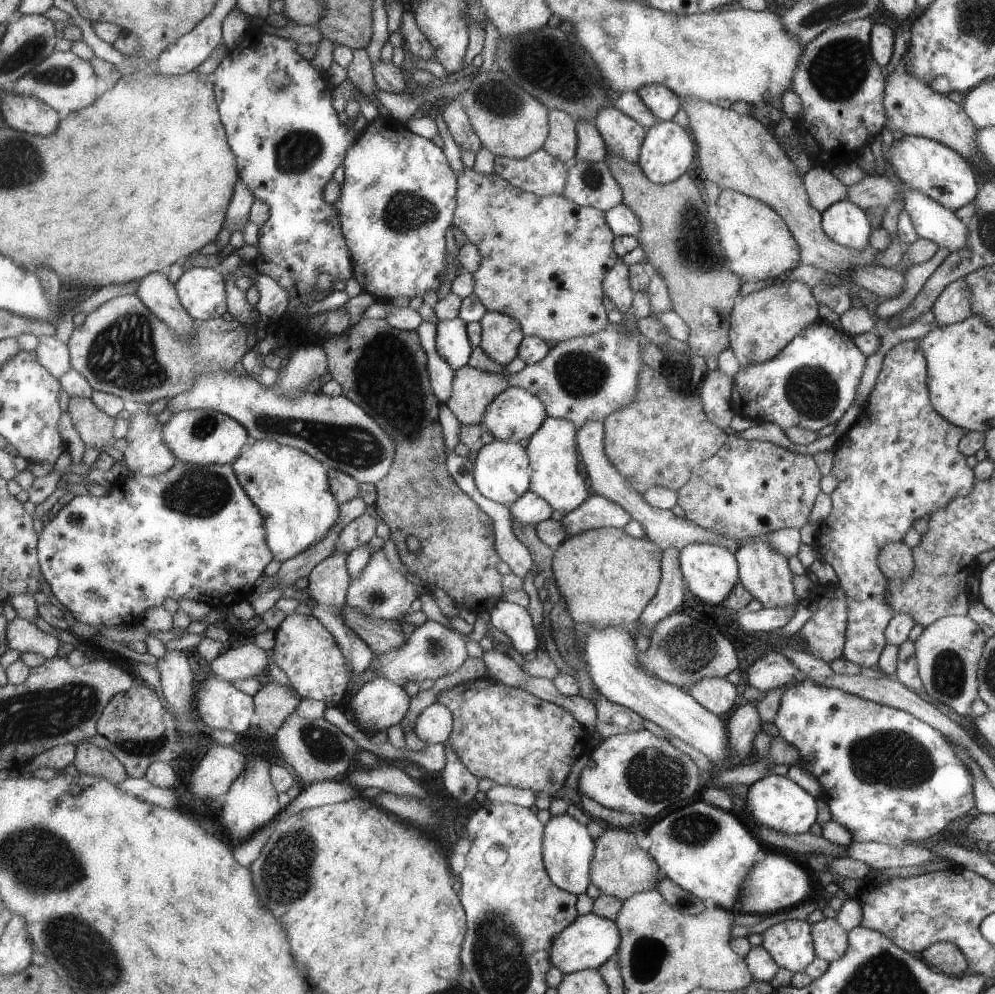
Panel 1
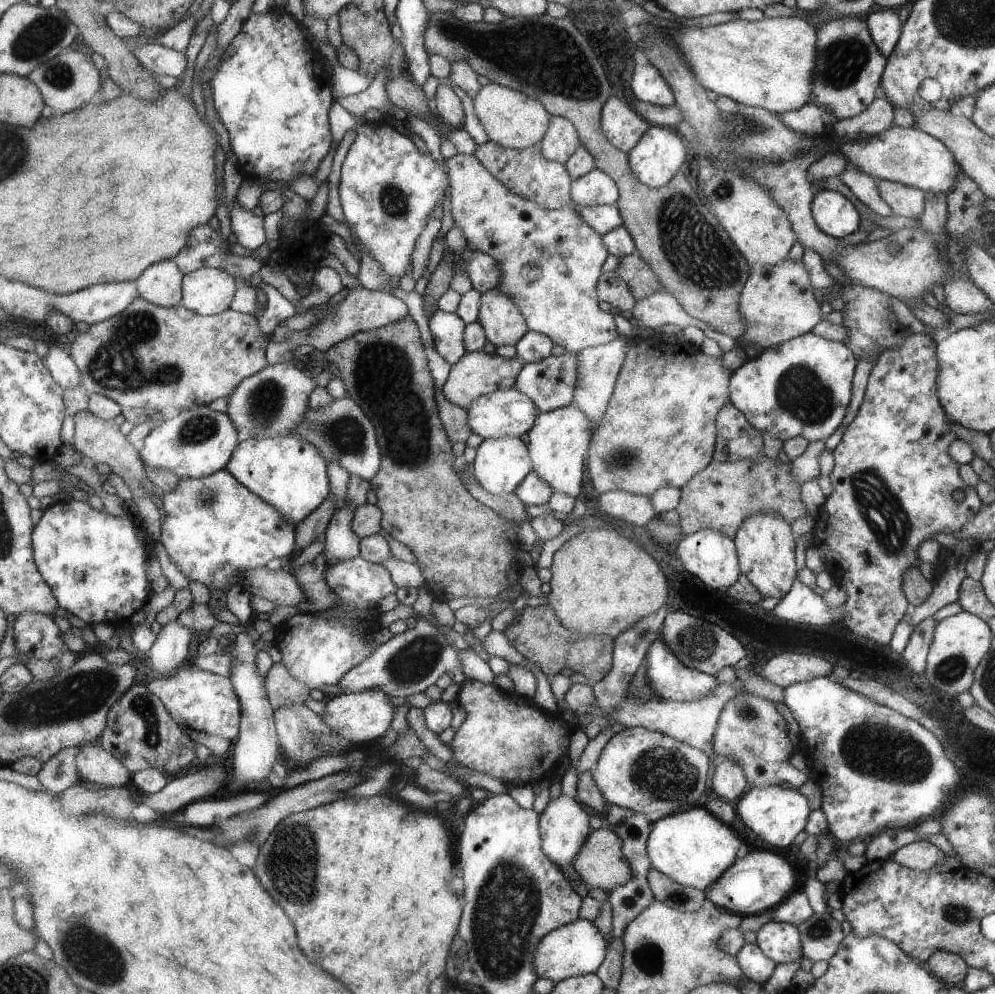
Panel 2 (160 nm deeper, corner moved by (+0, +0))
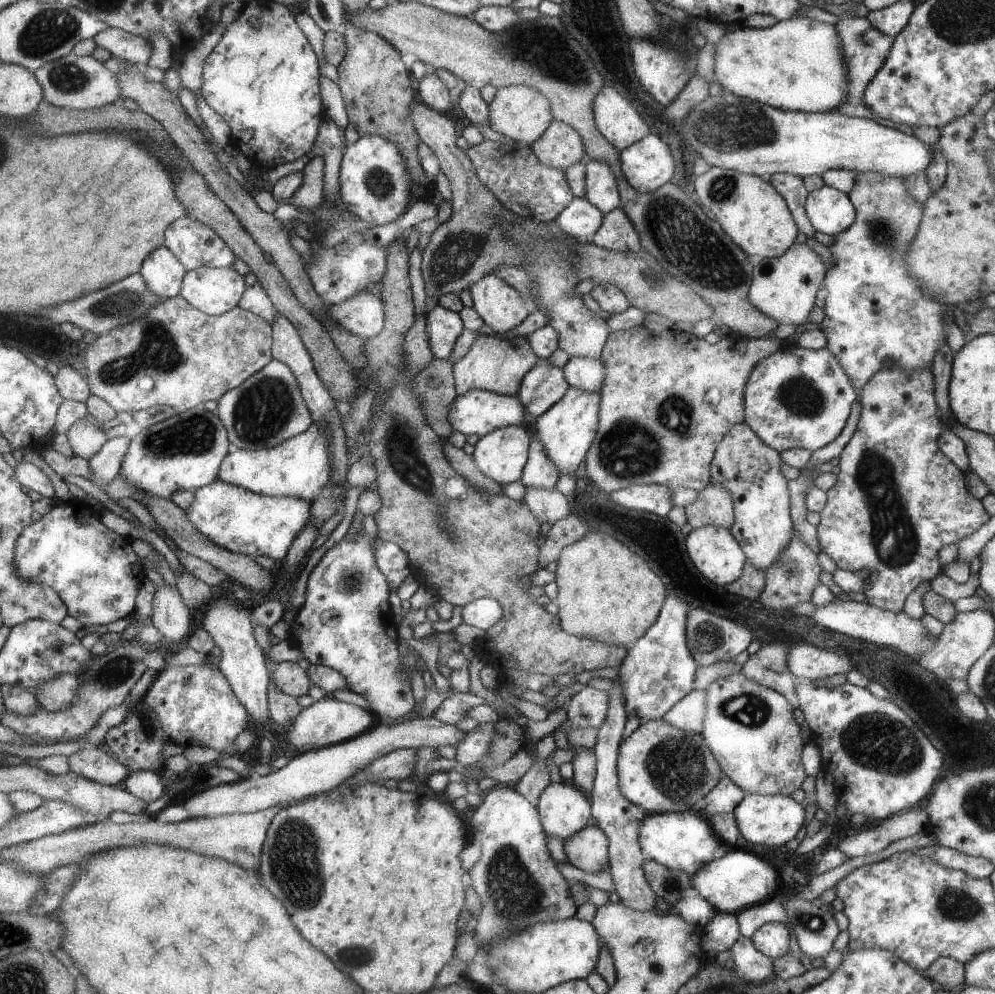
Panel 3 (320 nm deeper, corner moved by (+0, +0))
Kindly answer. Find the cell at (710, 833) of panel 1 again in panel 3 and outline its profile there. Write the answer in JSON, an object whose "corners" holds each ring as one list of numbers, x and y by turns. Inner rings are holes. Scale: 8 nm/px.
{"corners":[[696,810,678,813,653,813,645,815,638,828,638,845,644,858,657,861,670,869,687,873,691,876,705,863,723,856,729,848,713,832,707,818]]}

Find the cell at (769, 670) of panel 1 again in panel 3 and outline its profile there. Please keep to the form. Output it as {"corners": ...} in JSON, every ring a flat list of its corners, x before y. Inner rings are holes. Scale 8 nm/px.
{"corners":[[808,643,795,645,788,650,785,662,789,672,797,680,817,681,836,674,846,674,852,668,845,655,831,649,811,646]]}

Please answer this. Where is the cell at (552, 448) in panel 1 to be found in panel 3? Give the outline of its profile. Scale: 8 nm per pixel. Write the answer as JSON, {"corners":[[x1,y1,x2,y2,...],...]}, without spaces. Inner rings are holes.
{"corners":[[567,387,564,395,543,415,536,418,536,433,543,445,545,454,554,462,559,472,575,476,575,466,583,460,585,452,592,444,599,426,600,393]]}

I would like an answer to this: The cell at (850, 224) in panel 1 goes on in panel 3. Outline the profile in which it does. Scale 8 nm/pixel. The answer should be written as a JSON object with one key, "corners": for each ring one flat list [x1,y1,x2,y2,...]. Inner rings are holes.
{"corners":[[825,184,808,192,804,207,814,230,823,234,844,231,856,216,855,206,848,195]]}

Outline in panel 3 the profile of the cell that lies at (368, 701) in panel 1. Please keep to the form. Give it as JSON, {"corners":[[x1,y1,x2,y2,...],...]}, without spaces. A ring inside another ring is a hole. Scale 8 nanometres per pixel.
{"corners":[[332,698,319,699,310,707,305,707,296,719,293,719,285,732,286,741,297,748,306,748,308,751,328,747,341,741,346,741,365,731,371,730,375,718,371,710,364,710,356,705,347,704]]}

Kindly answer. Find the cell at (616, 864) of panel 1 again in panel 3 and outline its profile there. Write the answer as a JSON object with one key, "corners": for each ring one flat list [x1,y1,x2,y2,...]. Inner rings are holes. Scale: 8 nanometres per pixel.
{"corners":[[585,825,563,843,566,862,586,873,608,868,608,839,596,826]]}

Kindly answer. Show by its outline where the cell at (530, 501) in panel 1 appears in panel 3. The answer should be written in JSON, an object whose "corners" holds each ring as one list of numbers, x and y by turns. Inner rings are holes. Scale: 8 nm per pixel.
{"corners":[[537,433,532,437,528,466,520,482,527,487,553,489,557,482,558,470,554,462,545,454]]}

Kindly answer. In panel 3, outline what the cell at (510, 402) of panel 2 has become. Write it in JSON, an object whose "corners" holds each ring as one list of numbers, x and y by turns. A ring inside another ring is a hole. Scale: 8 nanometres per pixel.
{"corners":[[475,389,467,392,463,396,458,396,450,406,449,420,455,431,464,435,476,434,482,438,493,432,496,428,521,424,525,416,524,404,517,396,502,395,496,392]]}

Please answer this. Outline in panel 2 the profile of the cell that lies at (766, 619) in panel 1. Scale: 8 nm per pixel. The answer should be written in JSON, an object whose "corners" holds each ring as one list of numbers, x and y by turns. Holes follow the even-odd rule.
{"corners":[[793,580,791,590,781,597,771,612,781,620,811,626,841,624,843,614,841,605,829,608,821,595,815,594,799,580]]}

